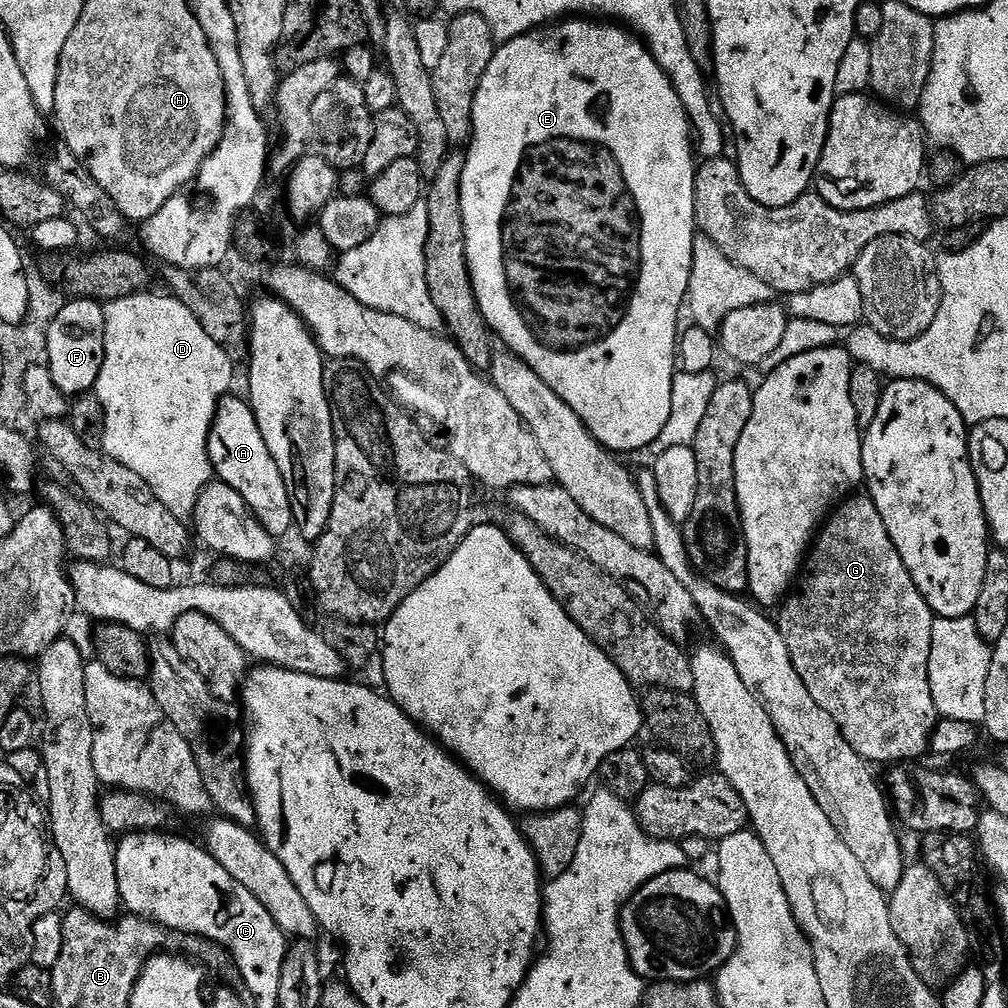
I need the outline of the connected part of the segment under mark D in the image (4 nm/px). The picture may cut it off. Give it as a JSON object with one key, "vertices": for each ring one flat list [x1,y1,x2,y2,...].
{"vertices":[[151,291,139,292,137,296,113,300,104,309,106,318,104,361,94,389,97,398,102,402,104,411,103,451,107,452,110,458,122,462,122,466,130,466,130,470,134,470,134,474,138,474,138,478,142,478,142,482,146,482,146,486,150,486,150,490,158,494,158,502,162,502,162,506,166,506,170,514,174,514,179,520,188,522,196,515,196,503,202,490,214,480,212,463,208,457,208,435,212,429,212,420,216,416,217,406,225,396,229,395,231,388,228,387,232,384,234,361,232,357,225,354,222,346,218,346,218,342,214,342,214,338,210,338,210,334,206,334,206,330,202,330,198,318,194,318,194,314,190,314,190,310,186,310,186,306,182,306,182,302,178,302,175,296,171,294,152,295]]}

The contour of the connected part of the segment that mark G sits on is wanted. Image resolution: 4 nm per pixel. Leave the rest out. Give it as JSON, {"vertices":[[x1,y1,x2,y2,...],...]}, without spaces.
{"vertices":[[853,494,827,517,802,572,778,608,778,627,786,638,786,650,790,650,798,678,806,682,814,702,838,722,842,738,862,759,887,766,919,761,916,759,929,751,929,736,938,721,928,681,934,613,914,586,914,578,910,578,910,570,906,570,906,562,902,562,871,496]]}

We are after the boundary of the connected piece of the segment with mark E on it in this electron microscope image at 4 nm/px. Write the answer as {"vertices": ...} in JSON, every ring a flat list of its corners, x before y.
{"vertices":[[565,18,545,27,536,28,533,32,527,32,513,40,503,41,497,47,496,56,490,62,480,83,478,94,474,98,472,139,466,148,464,169,462,170,462,218,466,222,466,258,472,275,472,285,478,298,478,306,493,333,498,337,499,343,501,340,502,343,508,344,507,351,530,366,530,369,534,370,534,373,538,374,538,377,542,378,542,381,546,382,546,385,550,386,550,389,554,390,554,393,558,394,567,406,570,406,571,410,574,410,574,414,578,414,578,418,582,418,584,425,592,431,593,438,613,454,636,452,639,448,651,449,652,443,658,438,658,434,662,434,667,420,670,419,670,394,674,386,674,376,678,371,676,346,678,329,681,327,680,307,682,309,685,307,686,297,694,280,692,248,698,235,696,211,694,210,697,167,698,160,694,155,694,129,692,123,688,121,688,115,678,98,675,86,672,85,666,73,660,69,658,62,652,56,652,51,649,50,643,39,616,22,601,22,596,18]]}

